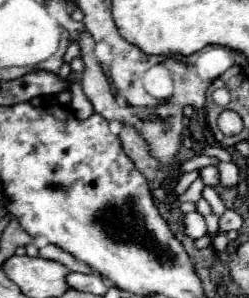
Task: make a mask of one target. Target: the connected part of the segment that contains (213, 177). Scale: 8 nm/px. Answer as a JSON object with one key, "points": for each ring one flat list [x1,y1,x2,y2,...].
{"points":[[203,167,203,169,199,171,199,175,201,175,201,179,203,179,203,183,205,183,205,185,215,187,215,185,219,183,219,173,217,173,217,167]]}

